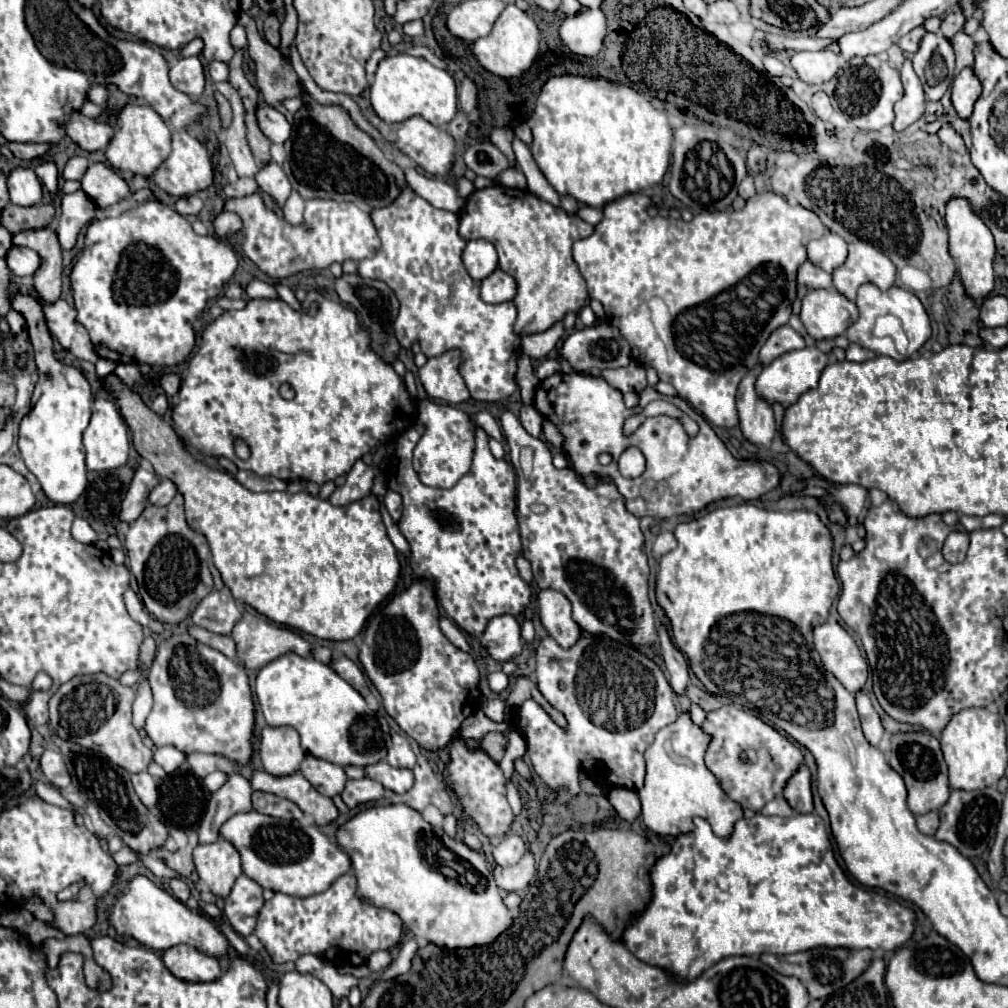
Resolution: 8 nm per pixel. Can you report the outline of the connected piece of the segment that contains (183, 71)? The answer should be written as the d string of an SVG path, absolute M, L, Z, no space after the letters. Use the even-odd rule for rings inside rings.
M186 57L180 59L172 69L170 69L170 83L190 95L190 97L200 97L204 91L204 67L198 57Z

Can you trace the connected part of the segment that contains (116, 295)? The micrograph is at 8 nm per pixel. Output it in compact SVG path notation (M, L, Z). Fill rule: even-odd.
M144 201L118 217L98 219L88 225L82 255L70 275L76 321L86 327L98 357L114 363L174 367L194 349L194 321L202 315L208 301L222 293L224 283L234 271L236 255L230 245L218 241L214 235L196 235L190 223L168 205L162 205L160 201Z

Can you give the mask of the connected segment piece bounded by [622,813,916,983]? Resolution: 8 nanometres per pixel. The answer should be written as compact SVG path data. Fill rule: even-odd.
M808 813L808 815L794 815L794 817L766 817L766 815L754 815L752 819L738 819L734 823L734 831L728 839L716 837L708 825L706 819L694 817L694 829L690 833L682 833L674 839L674 845L668 855L662 855L654 867L650 869L650 881L652 881L652 901L646 907L644 913L640 913L624 931L624 945L630 949L632 955L636 955L640 961L666 969L674 979L686 983L694 981L696 977L702 975L704 969L712 967L724 957L730 955L762 955L762 953L774 953L774 955L786 955L786 953L796 953L796 951L808 951L810 947L850 947L850 949L884 949L884 951L894 951L900 945L904 945L914 931L916 917L910 909L902 907L898 901L886 899L886 895L878 895L872 889L862 889L856 887L842 867L838 865L832 843L826 831L824 821L820 815Z

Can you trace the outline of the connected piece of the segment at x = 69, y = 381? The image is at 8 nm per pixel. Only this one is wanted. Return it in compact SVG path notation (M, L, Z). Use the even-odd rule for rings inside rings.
M20 295L12 299L12 309L20 311L28 323L30 341L36 353L38 383L32 395L32 409L20 423L20 455L26 467L36 475L44 495L60 505L72 505L86 489L86 463L82 433L90 423L92 393L90 383L80 373L80 369L62 365L52 351L52 337L46 327L42 307L30 295Z

